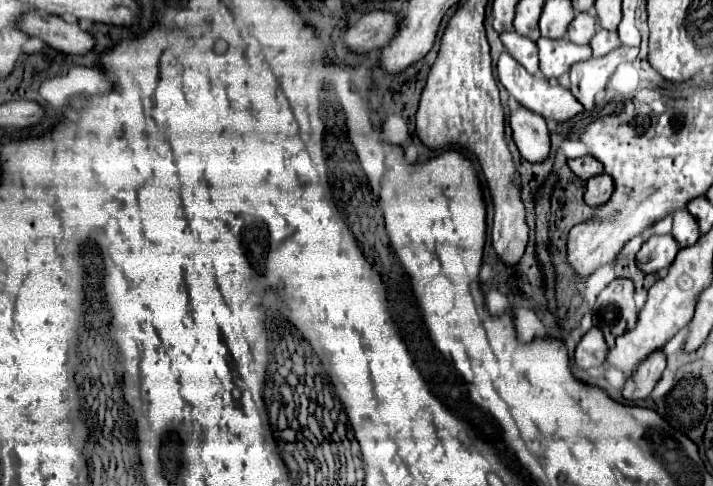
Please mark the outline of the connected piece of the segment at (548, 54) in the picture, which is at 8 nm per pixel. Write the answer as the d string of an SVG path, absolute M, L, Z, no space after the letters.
M540 38L536 46L538 46L538 56L540 56L540 70L548 80L568 74L572 64L584 62L592 54L588 46L576 46L570 40Z

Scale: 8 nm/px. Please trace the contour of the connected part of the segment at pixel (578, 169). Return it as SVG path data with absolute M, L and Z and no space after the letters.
M584 156L584 158L568 160L568 166L570 166L572 172L574 172L578 178L582 178L582 180L588 180L588 178L604 172L602 164L600 164L594 156Z

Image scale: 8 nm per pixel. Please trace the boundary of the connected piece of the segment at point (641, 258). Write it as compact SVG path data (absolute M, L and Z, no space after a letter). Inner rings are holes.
M670 234L652 236L638 250L636 266L646 274L656 274L656 272L660 272L662 268L668 268L674 262L678 250L680 250L680 246Z

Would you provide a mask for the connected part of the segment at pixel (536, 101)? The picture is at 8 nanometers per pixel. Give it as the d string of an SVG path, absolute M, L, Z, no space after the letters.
M502 54L500 60L498 60L498 78L502 82L502 86L508 90L508 94L520 102L520 106L548 118L548 120L554 120L554 122L566 122L570 118L574 118L576 114L580 114L584 108L582 104L570 94L570 90L562 88L560 84L558 86L552 86L548 80L544 78L536 78L528 72L524 72L524 68L510 56L510 54Z

